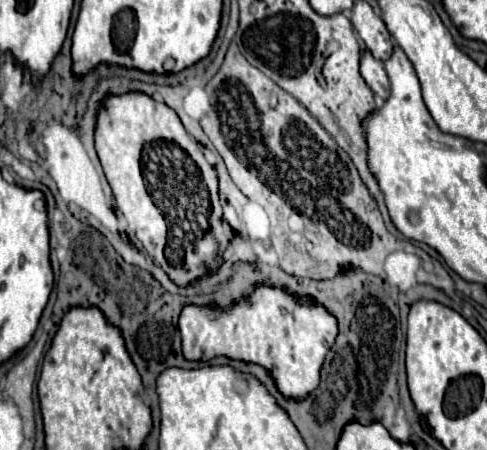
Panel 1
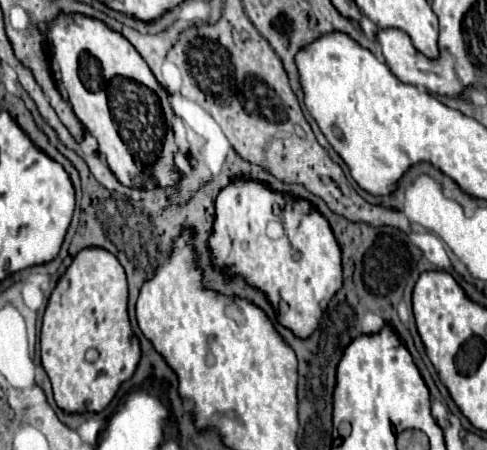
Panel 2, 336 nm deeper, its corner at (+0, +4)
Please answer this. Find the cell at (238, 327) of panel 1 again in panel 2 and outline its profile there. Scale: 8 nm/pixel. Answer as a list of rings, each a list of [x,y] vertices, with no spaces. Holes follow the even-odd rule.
[[[232,176],[230,184],[224,186],[216,198],[214,234],[208,244],[214,262],[226,274],[246,278],[254,288],[268,296],[270,304],[278,310],[278,320],[282,326],[290,328],[296,336],[310,336],[310,332],[314,332],[314,324],[318,324],[318,316],[322,316],[322,308],[326,308],[330,296],[342,288],[342,252],[328,220],[308,200],[292,200],[292,210],[286,210],[288,200],[288,194],[272,190],[266,182]],[[272,222],[282,224],[284,232],[280,238],[268,236],[268,226]]]

